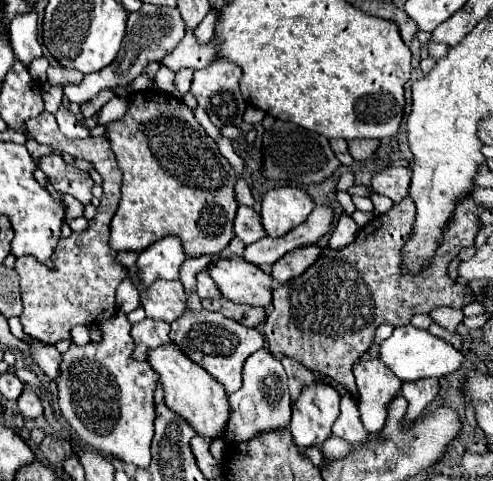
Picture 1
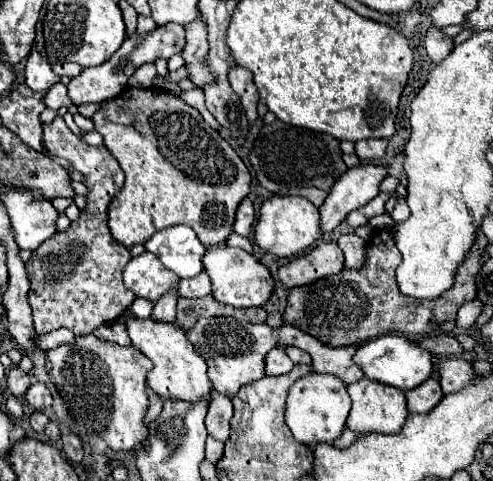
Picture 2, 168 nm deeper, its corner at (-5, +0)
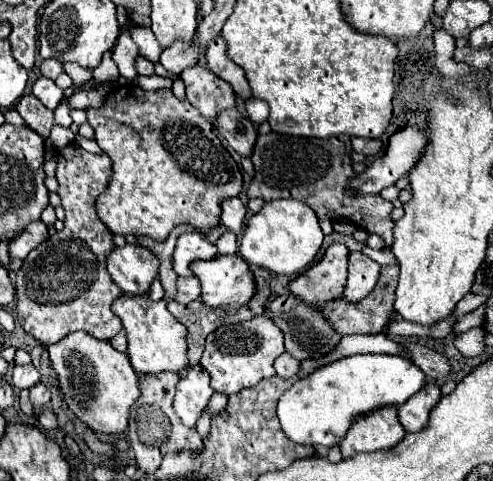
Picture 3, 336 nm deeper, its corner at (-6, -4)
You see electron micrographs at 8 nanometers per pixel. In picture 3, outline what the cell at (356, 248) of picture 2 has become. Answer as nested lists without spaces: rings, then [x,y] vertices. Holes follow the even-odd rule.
[[[351,252],[349,254],[349,280],[345,288],[345,300],[349,304],[355,304],[363,300],[377,284],[379,280],[379,264],[367,258],[363,252]]]

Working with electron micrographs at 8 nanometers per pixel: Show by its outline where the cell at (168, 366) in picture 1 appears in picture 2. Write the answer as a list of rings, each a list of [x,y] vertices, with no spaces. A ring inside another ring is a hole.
[[[132,316],[128,320],[128,334],[132,338],[132,346],[144,352],[152,362],[154,368],[148,374],[148,386],[160,396],[168,400],[184,400],[184,402],[208,402],[212,400],[214,386],[208,378],[208,364],[206,360],[194,350],[194,346],[186,340],[184,332],[174,324],[154,322],[150,318],[140,320]]]

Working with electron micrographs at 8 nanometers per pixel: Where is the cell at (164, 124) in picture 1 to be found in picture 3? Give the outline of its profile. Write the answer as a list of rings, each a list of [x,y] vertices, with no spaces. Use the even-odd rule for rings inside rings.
[[[135,84],[115,88],[107,94],[103,106],[87,110],[87,122],[95,130],[97,144],[113,162],[109,184],[95,200],[99,218],[113,234],[147,236],[159,242],[165,240],[165,236],[179,224],[189,224],[205,232],[219,224],[221,200],[241,192],[243,176],[217,138],[213,126],[207,124],[195,108],[191,108],[191,102],[179,100],[171,88],[155,92],[141,90]]]

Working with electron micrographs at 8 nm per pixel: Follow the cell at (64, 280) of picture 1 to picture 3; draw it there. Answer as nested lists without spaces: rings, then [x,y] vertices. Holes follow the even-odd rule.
[[[71,144],[57,152],[55,178],[59,182],[57,194],[65,208],[65,228],[35,248],[17,270],[17,320],[27,334],[45,346],[59,342],[73,330],[83,330],[97,340],[111,340],[123,328],[119,316],[111,312],[113,300],[123,292],[103,264],[115,244],[95,210],[95,198],[111,178],[111,160],[107,154],[95,156],[79,144]]]

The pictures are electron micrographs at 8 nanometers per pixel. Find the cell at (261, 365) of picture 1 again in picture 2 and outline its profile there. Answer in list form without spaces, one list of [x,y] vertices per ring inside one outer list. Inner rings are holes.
[[[274,348],[266,360],[264,360],[264,372],[266,376],[278,376],[278,374],[286,374],[292,368],[292,360],[286,356],[286,352],[282,348]]]

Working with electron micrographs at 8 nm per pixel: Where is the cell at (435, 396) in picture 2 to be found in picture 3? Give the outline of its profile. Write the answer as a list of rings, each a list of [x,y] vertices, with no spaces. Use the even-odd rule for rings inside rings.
[[[429,382],[415,396],[411,396],[407,404],[401,404],[399,422],[403,424],[405,432],[419,432],[421,428],[425,428],[429,420],[429,412],[439,402],[439,398],[441,398],[439,386],[435,382]]]

